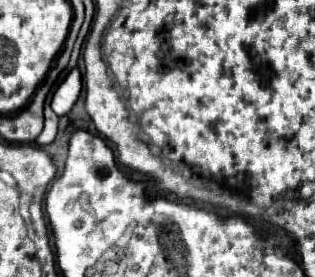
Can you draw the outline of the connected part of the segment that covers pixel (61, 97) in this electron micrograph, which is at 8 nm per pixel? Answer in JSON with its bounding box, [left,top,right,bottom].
[52,69,82,115]

